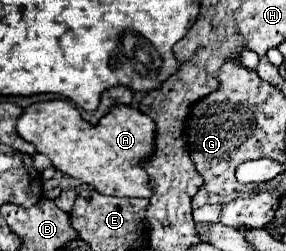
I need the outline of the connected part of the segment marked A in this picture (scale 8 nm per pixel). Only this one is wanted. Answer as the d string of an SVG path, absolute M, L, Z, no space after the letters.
M69 100L39 102L23 112L17 122L17 132L23 140L37 146L37 152L45 154L59 172L93 186L105 196L153 196L149 174L141 164L155 152L155 122L133 106L119 104L97 126L91 126Z

